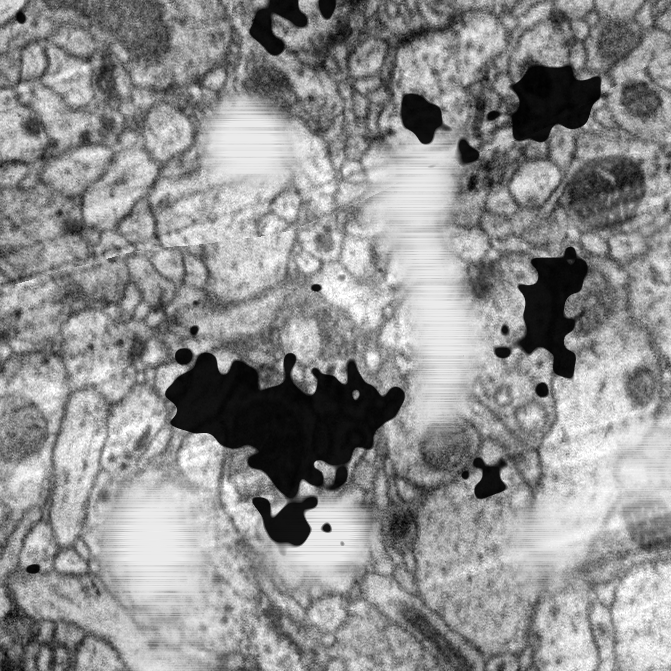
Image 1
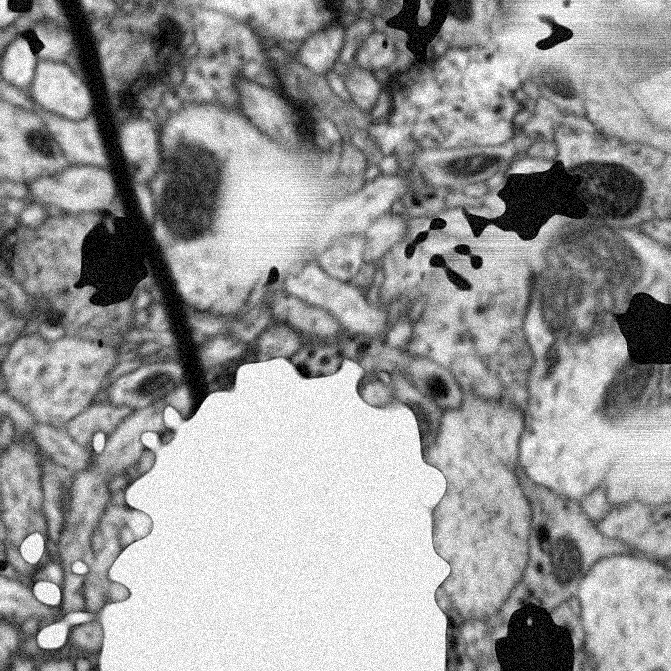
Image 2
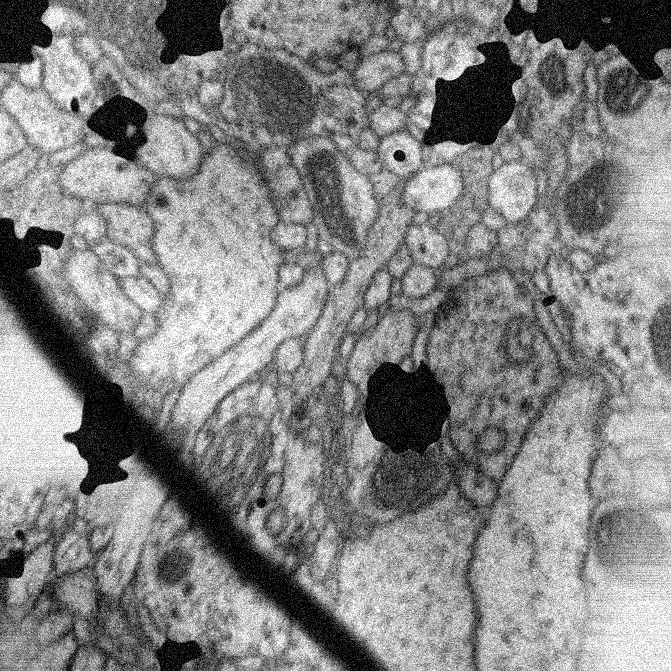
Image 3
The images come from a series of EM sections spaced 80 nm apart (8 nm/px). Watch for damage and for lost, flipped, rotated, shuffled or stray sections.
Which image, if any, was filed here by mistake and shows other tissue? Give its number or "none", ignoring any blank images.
none

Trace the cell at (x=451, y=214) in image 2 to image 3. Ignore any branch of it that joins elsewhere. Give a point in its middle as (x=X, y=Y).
(x=427, y=248)

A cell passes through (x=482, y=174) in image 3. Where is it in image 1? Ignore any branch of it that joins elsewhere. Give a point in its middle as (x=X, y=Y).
(x=476, y=181)

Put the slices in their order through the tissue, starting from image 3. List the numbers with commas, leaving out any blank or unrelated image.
3, 1, 2

